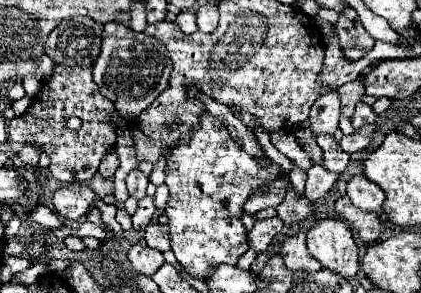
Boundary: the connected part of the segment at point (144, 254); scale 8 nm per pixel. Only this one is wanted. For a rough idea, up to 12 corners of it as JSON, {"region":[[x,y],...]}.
{"region":[[131,247],[129,257],[139,275],[149,277],[165,263],[161,251]]}

